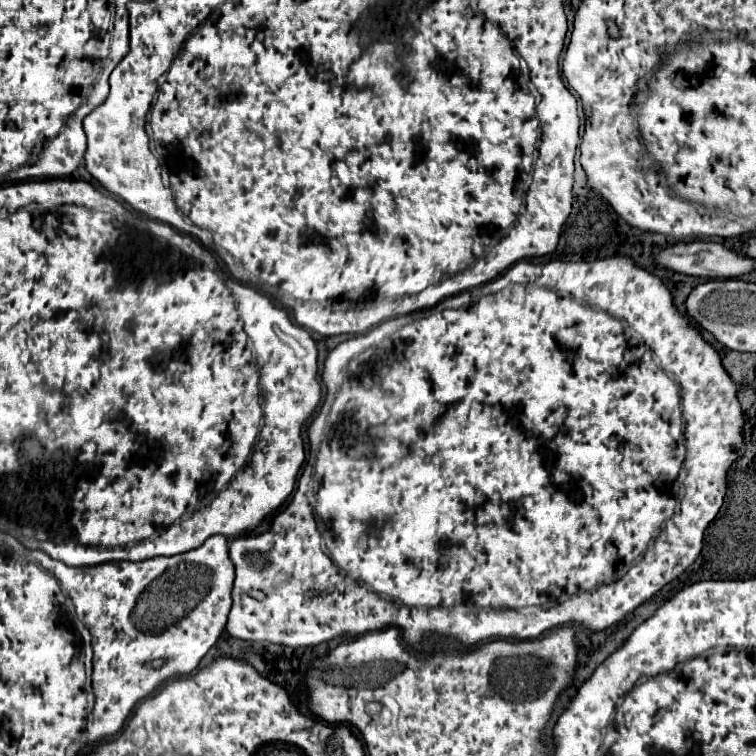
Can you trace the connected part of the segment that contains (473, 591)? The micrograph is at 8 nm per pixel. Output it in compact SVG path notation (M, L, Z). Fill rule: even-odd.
M608 257L608 259L598 259L598 261L592 262L550 261L541 265L522 260L510 267L504 274L490 283L486 283L484 287L476 287L472 291L466 290L457 295L457 297L448 297L435 306L434 309L400 315L383 321L379 324L380 327L377 325L366 333L347 335L346 340L342 341L340 345L336 345L330 351L330 355L324 361L324 369L322 369L322 383L324 383L327 391L326 399L318 415L307 425L310 449L311 451L318 450L316 461L314 461L314 479L311 465L313 462L308 462L292 501L286 505L286 509L278 511L272 517L270 531L264 531L262 535L238 537L230 545L230 559L236 565L236 581L234 581L234 593L232 593L234 603L232 603L232 609L230 609L230 615L228 615L226 631L232 637L246 639L246 641L268 641L268 643L276 643L276 645L286 645L286 647L298 649L298 647L316 647L320 643L328 643L328 641L338 639L338 637L358 637L358 635L364 635L368 631L376 631L384 629L384 627L396 627L396 629L402 631L404 642L408 646L417 652L423 652L423 643L427 637L426 635L456 640L465 648L469 648L476 645L476 643L486 641L486 639L498 639L498 637L500 639L536 639L536 637L540 637L542 633L546 633L546 631L550 631L554 627L570 625L570 623L580 623L588 631L598 633L598 631L604 631L604 629L612 627L614 623L622 621L628 613L632 613L638 605L648 601L664 585L668 585L670 581L680 577L698 559L698 555L702 551L704 531L706 531L708 523L718 515L720 507L722 507L722 501L724 501L724 495L726 495L726 489L728 489L728 483L726 483L728 469L732 467L732 463L736 463L736 459L740 459L744 455L744 433L742 433L744 411L742 411L740 401L736 397L738 385L732 381L732 377L724 369L718 351L710 343L706 343L702 339L700 331L688 321L688 317L680 315L680 311L674 307L672 293L666 289L666 285L656 275L652 275L646 269L638 267L630 257ZM310 427L330 427L330 431L324 431L321 443L320 435L322 433L311 433ZM662 449L668 449L668 453L664 455L666 461L662 461ZM666 463L676 463L676 465L668 467ZM680 466L688 469L688 475L686 475L686 481L684 481L686 495L681 500L682 507L676 511L676 501L666 493L666 489L669 489L670 483L674 483L674 479L678 477ZM526 607L530 607L530 617L524 615L524 611L522 611Z

